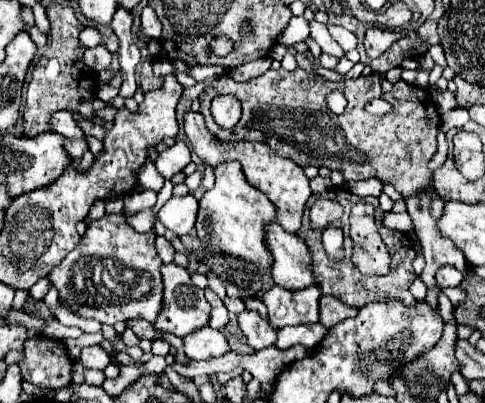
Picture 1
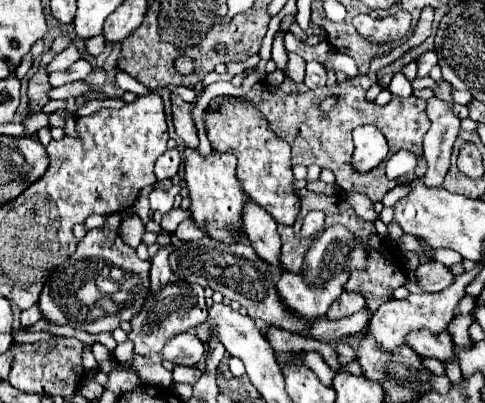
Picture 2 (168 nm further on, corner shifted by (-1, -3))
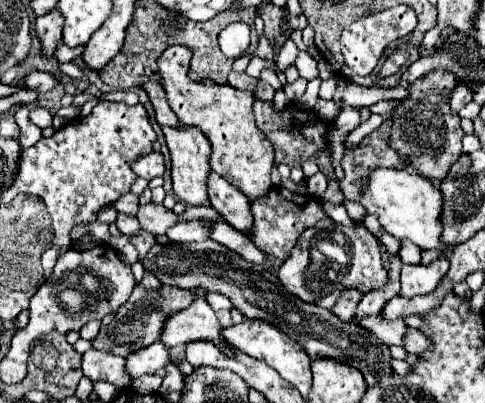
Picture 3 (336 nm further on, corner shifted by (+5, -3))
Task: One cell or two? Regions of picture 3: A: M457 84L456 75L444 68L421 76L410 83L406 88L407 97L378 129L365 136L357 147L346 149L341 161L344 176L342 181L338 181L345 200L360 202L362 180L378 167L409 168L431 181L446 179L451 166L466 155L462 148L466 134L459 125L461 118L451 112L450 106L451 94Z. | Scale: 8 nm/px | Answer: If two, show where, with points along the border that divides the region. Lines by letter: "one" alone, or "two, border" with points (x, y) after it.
A: two, border (391, 117), (389, 136), (386, 142), (409, 167)

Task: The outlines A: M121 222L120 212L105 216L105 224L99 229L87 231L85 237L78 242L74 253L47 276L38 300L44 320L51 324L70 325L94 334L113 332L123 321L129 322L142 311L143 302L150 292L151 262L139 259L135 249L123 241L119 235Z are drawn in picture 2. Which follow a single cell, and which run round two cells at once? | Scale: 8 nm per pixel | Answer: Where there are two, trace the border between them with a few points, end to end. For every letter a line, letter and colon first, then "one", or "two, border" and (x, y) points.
A: one

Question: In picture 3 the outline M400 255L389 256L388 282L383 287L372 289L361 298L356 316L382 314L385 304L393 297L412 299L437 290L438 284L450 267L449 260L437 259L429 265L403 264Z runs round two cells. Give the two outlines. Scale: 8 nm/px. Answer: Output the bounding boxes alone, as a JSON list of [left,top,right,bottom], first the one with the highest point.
[[356,255,403,316],[399,258,449,299]]

